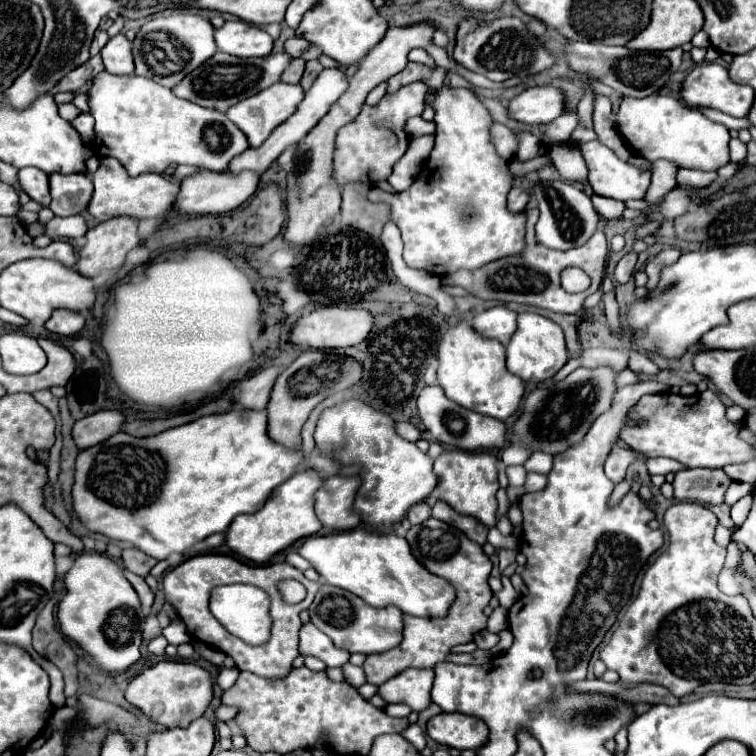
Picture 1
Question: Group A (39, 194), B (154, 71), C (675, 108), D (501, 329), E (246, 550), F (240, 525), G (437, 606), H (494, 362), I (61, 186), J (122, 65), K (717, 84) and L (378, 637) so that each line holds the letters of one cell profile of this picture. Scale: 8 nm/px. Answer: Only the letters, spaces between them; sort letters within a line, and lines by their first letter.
A
B
C
D
E F
G
H
I
J
K
L

